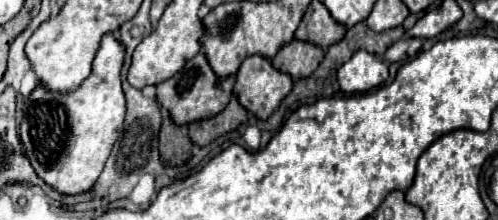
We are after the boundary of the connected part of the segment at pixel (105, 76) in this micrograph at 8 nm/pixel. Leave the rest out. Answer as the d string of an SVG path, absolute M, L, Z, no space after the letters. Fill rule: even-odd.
M107 34L93 60L91 74L73 92L49 92L37 84L23 100L21 142L35 172L61 194L79 194L89 190L99 178L105 160L125 120L125 94L121 88L121 68L125 46L113 34Z

